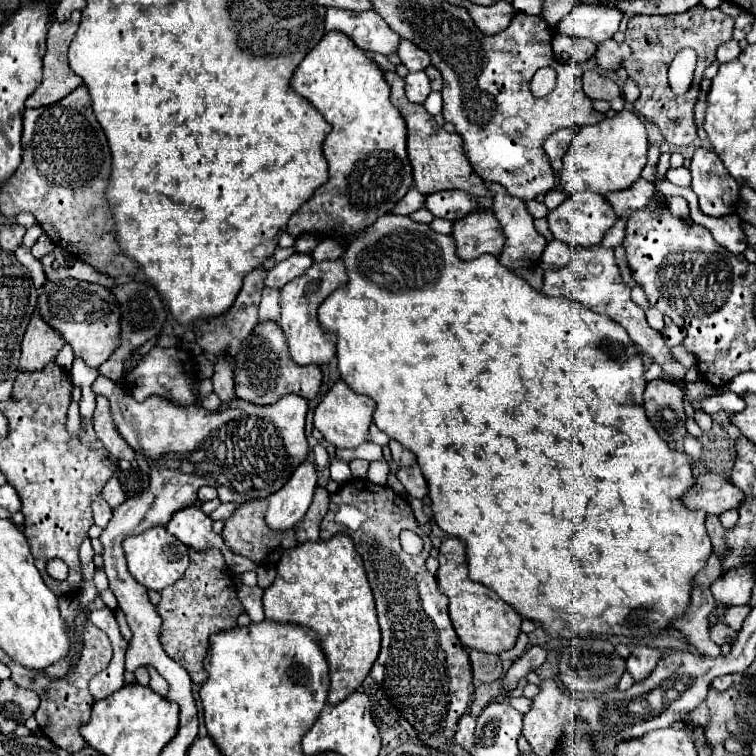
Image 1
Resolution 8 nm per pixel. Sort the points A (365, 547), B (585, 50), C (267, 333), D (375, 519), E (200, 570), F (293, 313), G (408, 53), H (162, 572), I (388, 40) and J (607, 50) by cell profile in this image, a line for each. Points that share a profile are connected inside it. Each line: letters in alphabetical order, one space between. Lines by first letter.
A D
B
C
E
F
G
H
I
J

